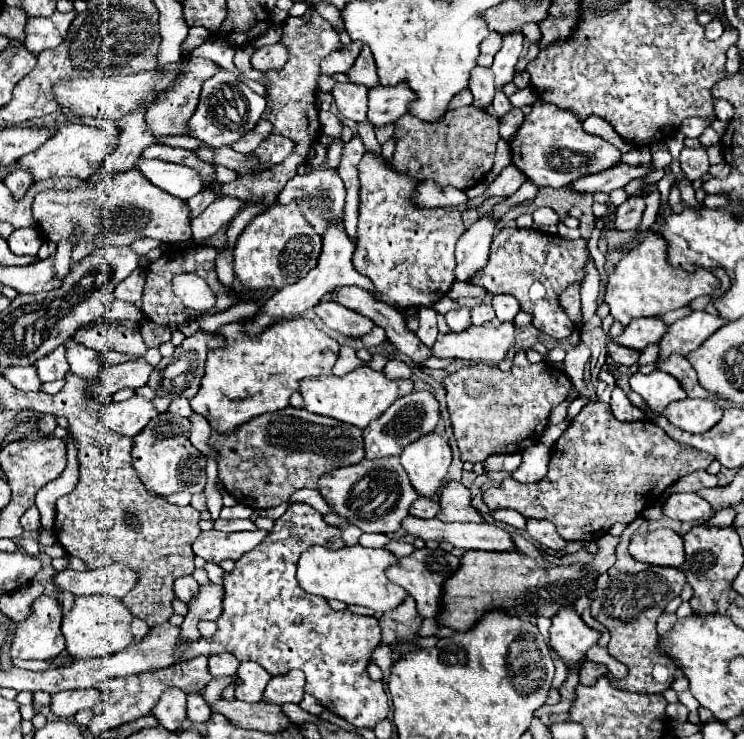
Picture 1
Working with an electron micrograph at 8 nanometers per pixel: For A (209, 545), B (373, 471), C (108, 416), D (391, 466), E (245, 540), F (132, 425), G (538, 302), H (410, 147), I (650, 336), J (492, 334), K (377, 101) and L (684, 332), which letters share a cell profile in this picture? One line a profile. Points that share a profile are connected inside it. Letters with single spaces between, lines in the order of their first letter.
A E
B D
C F
G
H
I
J
K
L

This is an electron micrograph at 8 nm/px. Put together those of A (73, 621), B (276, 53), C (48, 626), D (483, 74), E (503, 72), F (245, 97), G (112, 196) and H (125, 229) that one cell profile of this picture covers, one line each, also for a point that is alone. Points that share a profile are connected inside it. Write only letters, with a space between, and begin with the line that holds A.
A
B
C
D
E
F
G H

